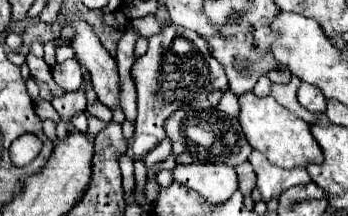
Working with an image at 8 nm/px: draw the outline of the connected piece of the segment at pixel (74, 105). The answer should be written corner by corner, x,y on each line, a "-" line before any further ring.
84,85
80,87
80,91
74,93
66,93
62,97
54,97
52,99
52,107
58,111
60,115
60,123
58,123
58,139
64,139
68,135
68,125
70,119
78,113
86,111
86,97
84,97

